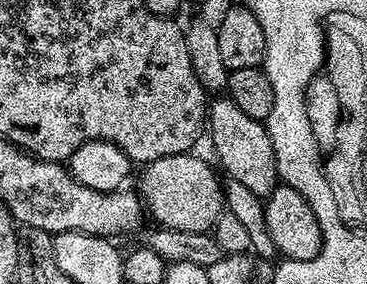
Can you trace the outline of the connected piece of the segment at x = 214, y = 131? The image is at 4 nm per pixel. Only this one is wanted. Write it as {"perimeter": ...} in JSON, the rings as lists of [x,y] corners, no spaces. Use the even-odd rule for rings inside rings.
{"perimeter":[[[214,98],[208,104],[208,136],[209,132],[210,144],[214,147],[215,154],[218,155],[217,163],[220,168],[220,163],[222,163],[221,171],[229,179],[241,182],[247,190],[252,190],[252,194],[263,198],[270,196],[280,181],[276,170],[276,150],[272,150],[272,138],[268,134],[265,123],[248,118],[248,114],[244,114],[244,110],[240,110],[240,106],[236,106],[236,102],[228,98]]]}

